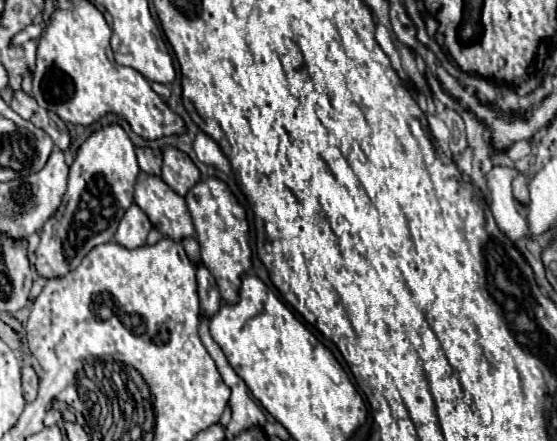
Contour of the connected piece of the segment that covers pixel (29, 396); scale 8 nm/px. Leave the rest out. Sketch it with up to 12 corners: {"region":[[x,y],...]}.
{"region":[[30,365],[22,367],[22,391],[26,401],[38,393],[38,375]]}

